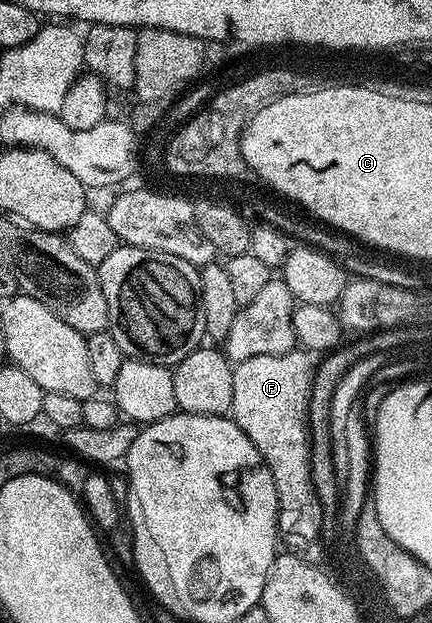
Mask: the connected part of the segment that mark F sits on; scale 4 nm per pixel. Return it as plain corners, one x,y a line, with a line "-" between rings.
295,348
289,354
280,356
252,356
252,360
244,360
234,366
234,379
232,380
232,408
230,414
232,421
241,428
252,440
252,444
260,452
266,466
272,472
272,480
276,484
278,494
278,507
285,519
298,522
298,532
290,534
284,528
278,528
278,536
285,553
298,557
300,554
310,552
308,538
324,538
322,534
322,505
316,492
310,485
310,435
308,433
308,415
310,409
310,384
312,381
312,362
309,357
298,360
303,354
301,349

